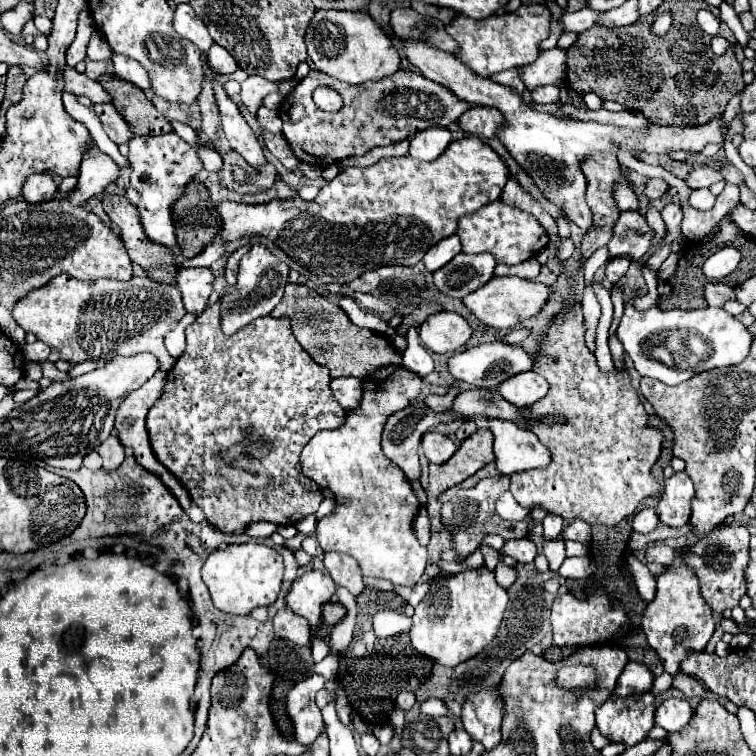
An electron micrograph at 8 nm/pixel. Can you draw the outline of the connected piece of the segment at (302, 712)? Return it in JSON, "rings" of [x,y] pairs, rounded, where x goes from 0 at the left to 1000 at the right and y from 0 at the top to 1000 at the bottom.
{"rings":[[[413,892],[407,899],[394,902],[378,926],[378,942],[389,955],[389,974],[397,984],[410,984],[415,976],[431,968],[431,958],[426,955],[426,942],[415,931],[415,918],[429,910],[431,897],[426,892]]]}

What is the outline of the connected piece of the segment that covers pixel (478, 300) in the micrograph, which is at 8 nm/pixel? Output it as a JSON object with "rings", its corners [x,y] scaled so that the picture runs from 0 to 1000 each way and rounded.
{"rings":[[[675,365],[675,368],[651,368],[646,376],[627,384],[624,389],[619,389],[614,394],[614,402],[640,429],[646,429],[651,434],[680,434],[685,426],[709,418],[717,410],[717,405],[725,399],[728,389],[730,389],[730,384],[722,376],[712,376],[712,373],[680,368],[680,365]]]}

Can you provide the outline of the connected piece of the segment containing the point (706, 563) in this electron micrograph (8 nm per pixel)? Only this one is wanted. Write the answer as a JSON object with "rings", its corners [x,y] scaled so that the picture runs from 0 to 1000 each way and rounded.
{"rings":[[[947,696],[934,712],[923,714],[905,733],[905,741],[918,751],[926,767],[926,786],[944,810],[958,810],[960,804],[976,802],[979,791],[987,786],[987,749],[992,743],[989,733],[992,704],[984,696]]]}

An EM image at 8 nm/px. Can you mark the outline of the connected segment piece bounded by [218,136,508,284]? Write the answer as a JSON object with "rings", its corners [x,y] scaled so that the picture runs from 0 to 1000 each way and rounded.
{"rings":[[[614,180],[614,183],[608,183],[608,185],[601,185],[601,188],[587,198],[585,209],[579,209],[579,212],[574,212],[574,214],[558,214],[558,212],[550,212],[550,209],[545,209],[545,206],[532,206],[532,209],[505,209],[503,214],[497,214],[497,217],[492,217],[492,220],[487,220],[487,222],[458,222],[458,225],[450,225],[450,230],[447,230],[437,243],[431,243],[431,246],[423,251],[423,257],[421,257],[415,265],[410,265],[410,267],[399,265],[397,259],[373,262],[373,265],[368,262],[368,265],[360,265],[360,267],[352,267],[352,270],[339,270],[339,272],[325,272],[325,270],[312,270],[312,267],[291,267],[288,280],[291,280],[291,286],[294,286],[294,310],[291,310],[288,315],[296,315],[296,317],[302,317],[302,320],[310,320],[310,317],[315,317],[315,315],[320,315],[320,312],[347,310],[347,312],[357,315],[368,328],[373,328],[373,331],[376,331],[386,344],[392,344],[402,357],[407,357],[410,362],[421,365],[426,373],[460,376],[460,373],[471,370],[476,362],[481,362],[481,360],[487,360],[487,357],[495,357],[495,354],[500,354],[500,352],[505,352],[505,349],[508,349],[508,352],[521,352],[521,349],[526,349],[526,352],[548,352],[550,347],[558,344],[558,339],[561,339],[577,320],[582,320],[585,315],[593,315],[593,312],[598,312],[598,310],[603,307],[608,286],[624,283],[624,280],[630,280],[632,275],[638,275],[638,272],[643,272],[643,270],[659,265],[661,257],[664,257],[664,249],[667,249],[669,238],[672,238],[672,220],[669,220],[669,214],[667,214],[640,185],[635,185],[635,183],[630,183],[630,180]]]}

